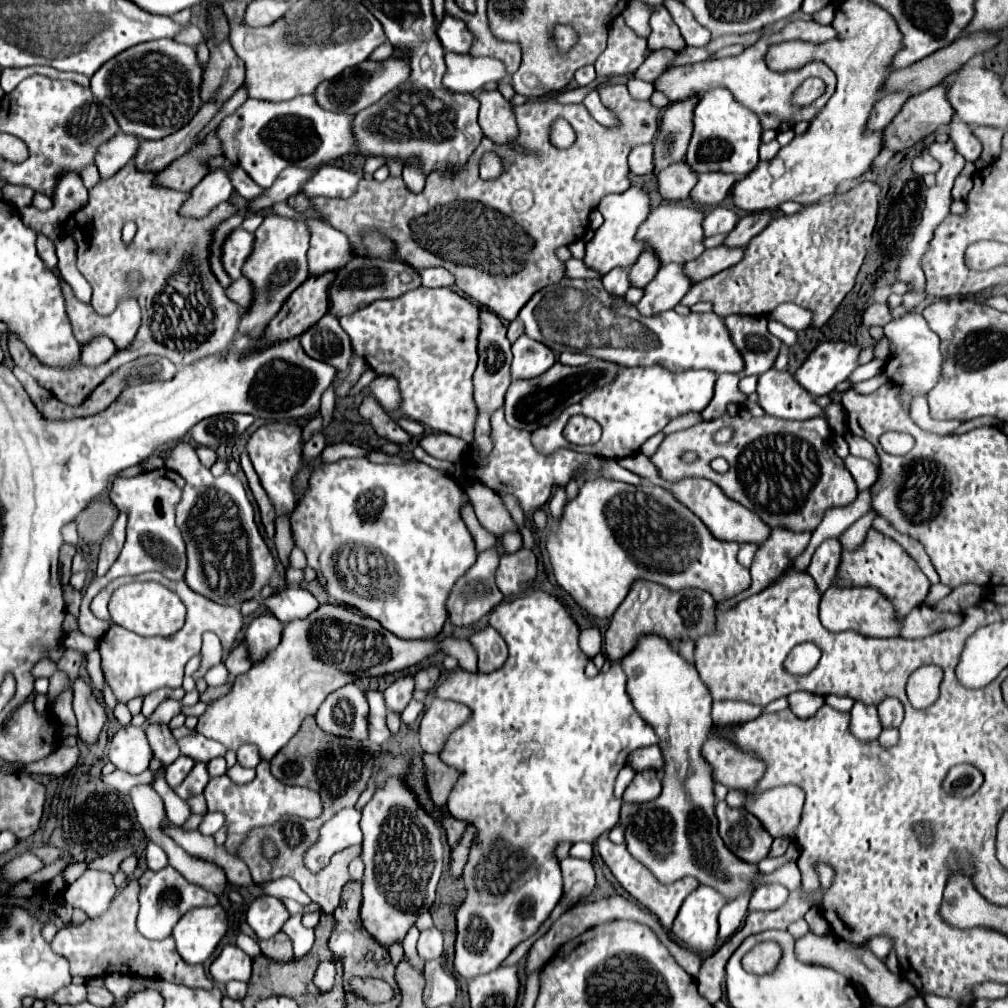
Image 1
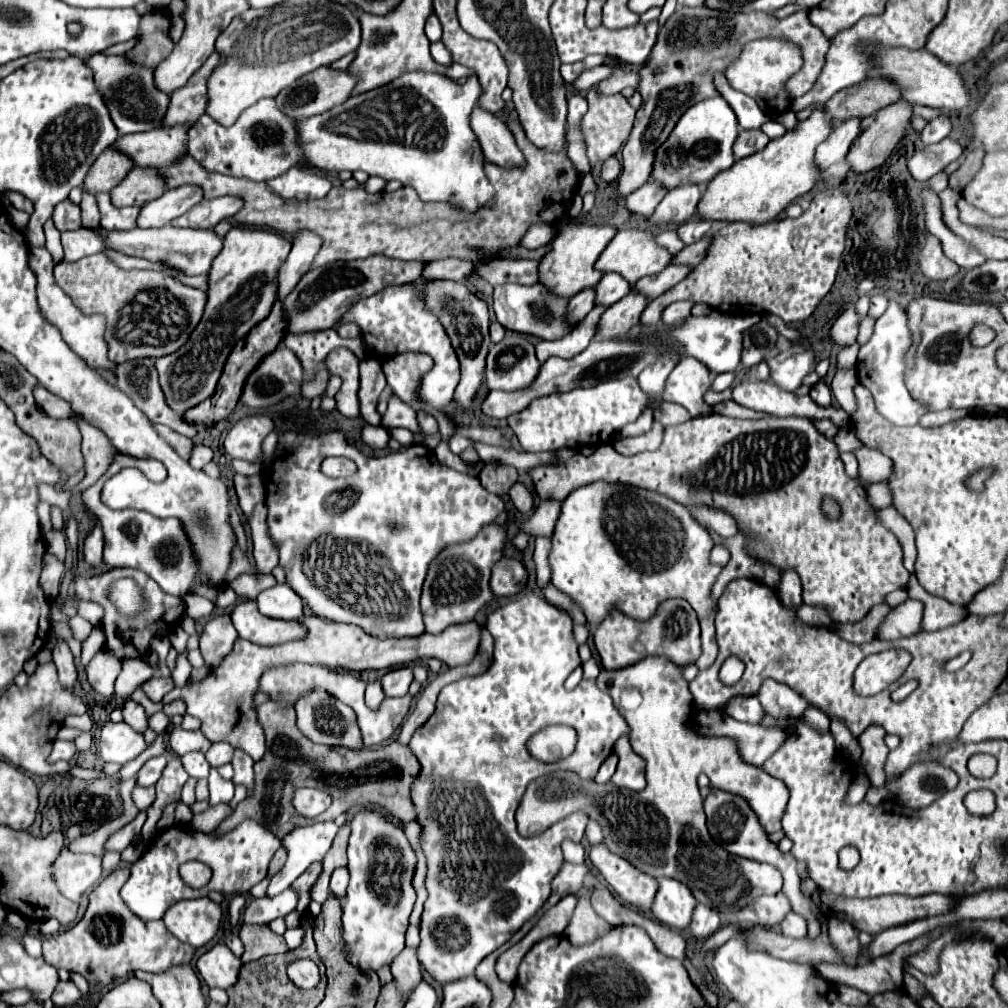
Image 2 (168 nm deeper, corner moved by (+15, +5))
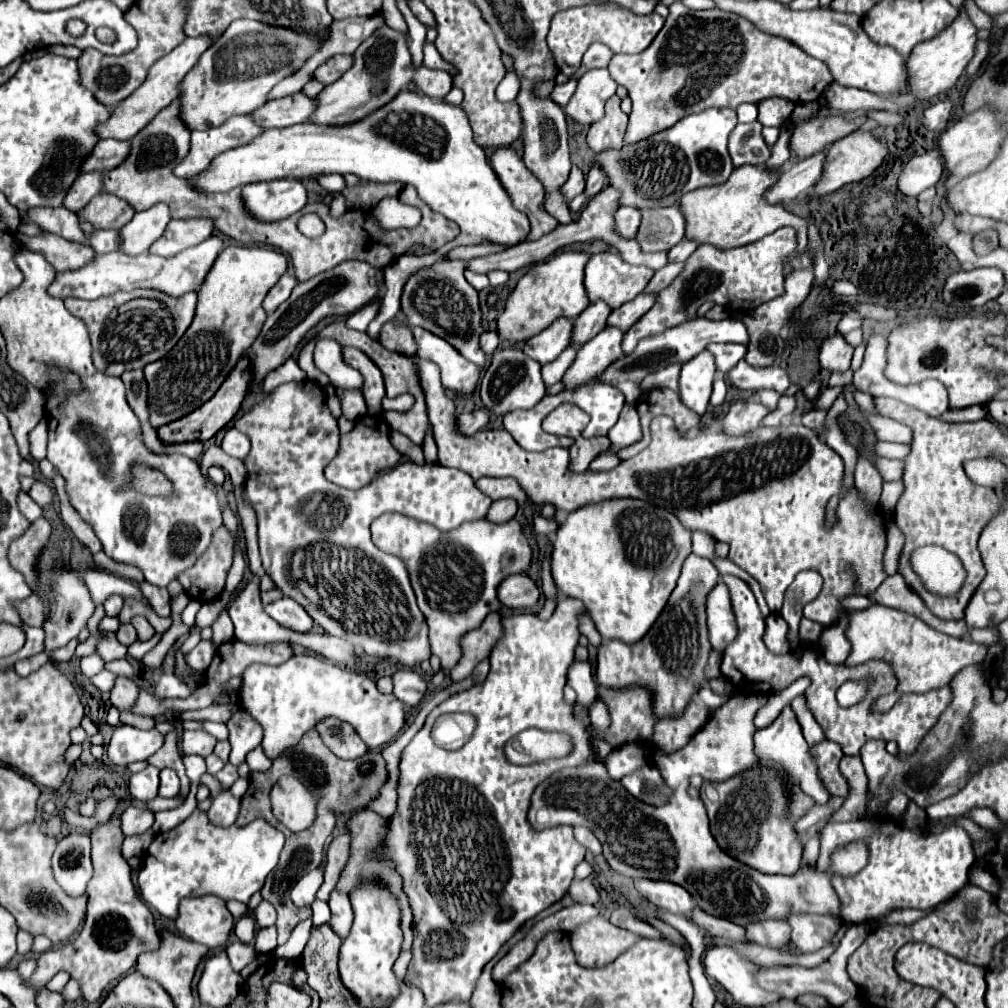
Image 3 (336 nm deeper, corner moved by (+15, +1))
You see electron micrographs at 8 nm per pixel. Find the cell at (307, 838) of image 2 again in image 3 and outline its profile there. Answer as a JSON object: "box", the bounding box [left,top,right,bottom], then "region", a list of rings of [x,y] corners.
{"box":[254,901,276,929],"region":[[[262,901],[262,903],[254,909],[254,919],[256,919],[256,925],[258,925],[260,929],[270,927],[270,925],[274,925],[274,921],[276,921],[276,909],[274,909],[268,901]]]}

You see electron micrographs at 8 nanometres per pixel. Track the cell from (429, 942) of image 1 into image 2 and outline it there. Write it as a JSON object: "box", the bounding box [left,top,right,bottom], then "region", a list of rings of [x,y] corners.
{"box":[392,947,422,995],"region":[[[404,947],[402,953],[396,955],[396,959],[392,961],[392,975],[394,975],[396,983],[398,983],[398,989],[402,993],[410,995],[414,985],[422,979],[420,963],[418,963],[418,957],[416,957],[416,949]]]}

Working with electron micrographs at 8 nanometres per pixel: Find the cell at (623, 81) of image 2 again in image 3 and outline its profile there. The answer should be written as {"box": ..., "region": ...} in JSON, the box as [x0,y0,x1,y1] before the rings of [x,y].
{"box":[564,69,616,125],"region":[[[608,69],[586,71],[578,79],[578,87],[564,107],[564,115],[578,125],[592,125],[604,117],[604,103],[616,93],[616,81]]]}

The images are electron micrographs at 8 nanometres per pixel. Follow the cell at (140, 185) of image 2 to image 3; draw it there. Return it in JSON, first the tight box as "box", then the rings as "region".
{"box":[76,195,134,229],"region":[[[96,195],[84,207],[76,213],[82,221],[88,221],[94,225],[94,229],[122,229],[134,215],[132,207],[122,203],[122,199],[116,199],[114,195]]]}

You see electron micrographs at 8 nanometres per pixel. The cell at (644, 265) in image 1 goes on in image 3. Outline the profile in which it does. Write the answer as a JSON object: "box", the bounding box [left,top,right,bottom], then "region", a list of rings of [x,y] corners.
{"box":[570,301,610,347],"region":[[[604,301],[588,305],[574,319],[574,329],[572,329],[572,341],[570,341],[570,345],[580,345],[582,347],[590,339],[594,339],[606,327],[608,315],[610,315],[610,309],[608,309],[608,305],[604,305]]]}

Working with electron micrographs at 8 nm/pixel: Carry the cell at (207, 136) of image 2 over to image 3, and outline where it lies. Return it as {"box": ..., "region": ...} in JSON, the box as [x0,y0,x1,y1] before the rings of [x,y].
{"box":[174,115,262,177],"region":[[[238,115],[224,121],[220,127],[212,127],[206,131],[192,131],[190,151],[188,155],[174,167],[176,177],[192,177],[208,167],[208,163],[234,147],[250,143],[262,127],[252,123],[250,115]]]}

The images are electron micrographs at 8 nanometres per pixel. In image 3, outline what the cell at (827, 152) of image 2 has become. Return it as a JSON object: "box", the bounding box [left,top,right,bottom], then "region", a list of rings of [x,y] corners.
{"box":[764,151,824,205],"region":[[[824,151],[794,163],[788,171],[782,171],[778,175],[776,183],[764,193],[764,201],[770,205],[776,205],[776,203],[786,205],[798,195],[812,191],[816,177],[820,177],[822,165],[824,165]]]}

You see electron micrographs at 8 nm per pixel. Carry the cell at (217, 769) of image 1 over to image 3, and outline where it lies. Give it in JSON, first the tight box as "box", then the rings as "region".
{"box":[184,755,206,793],"region":[[[186,755],[186,757],[184,757],[184,765],[186,765],[186,775],[188,775],[188,779],[190,779],[192,791],[196,793],[198,781],[200,781],[200,777],[206,773],[204,757],[198,757],[198,755]]]}

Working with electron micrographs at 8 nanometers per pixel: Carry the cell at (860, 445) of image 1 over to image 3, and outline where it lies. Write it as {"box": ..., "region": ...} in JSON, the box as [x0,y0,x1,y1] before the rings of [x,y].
{"box":[876,459,904,481],"region":[[[876,459],[876,467],[884,481],[898,481],[904,473],[904,461],[892,461],[892,459]]]}

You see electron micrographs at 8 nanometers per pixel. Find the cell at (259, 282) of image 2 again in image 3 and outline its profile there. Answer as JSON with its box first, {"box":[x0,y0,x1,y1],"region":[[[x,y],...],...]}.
{"box":[144,245,286,429],"region":[[[240,245],[222,249],[198,291],[198,307],[192,325],[168,355],[144,367],[150,425],[154,429],[192,413],[214,397],[222,381],[260,333],[266,319],[262,301],[286,269],[286,255],[274,249]]]}

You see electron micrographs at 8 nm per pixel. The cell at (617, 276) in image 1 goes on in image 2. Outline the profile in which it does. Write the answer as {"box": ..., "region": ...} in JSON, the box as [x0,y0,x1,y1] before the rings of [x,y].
{"box":[568,287,596,321],"region":[[[586,287],[584,291],[576,293],[568,303],[568,319],[570,321],[584,319],[592,311],[594,301],[596,301],[596,289],[594,287]]]}

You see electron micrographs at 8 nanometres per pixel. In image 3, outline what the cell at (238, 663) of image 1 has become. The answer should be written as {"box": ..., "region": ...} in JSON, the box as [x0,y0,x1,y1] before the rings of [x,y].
{"box":[212,609,234,645],"region":[[[226,609],[220,611],[218,619],[212,623],[212,629],[214,629],[212,639],[214,639],[214,643],[218,643],[218,645],[220,645],[220,643],[228,643],[228,639],[234,639],[234,635],[232,635],[234,625],[232,625]]]}

